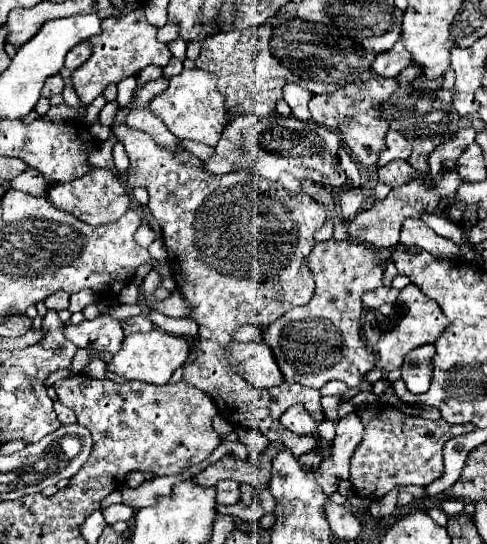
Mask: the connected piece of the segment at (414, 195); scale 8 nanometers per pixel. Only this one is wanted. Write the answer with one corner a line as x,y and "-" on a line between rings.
449,170
443,174
443,178
439,182
419,182
419,180
411,180
407,182
405,186
399,186
399,188
393,188
383,200
375,202
369,210
365,212
359,212
351,222
349,222
349,232
351,232
351,238
357,240
357,242
365,242
365,244
371,244
373,248
391,248
399,242
399,234
401,234
401,226
403,226
403,220
405,218
413,218
413,220
419,220
423,212
431,212
435,216
441,216
441,218
449,218
447,210
449,208
455,208
457,206
457,190
459,186
463,184
465,180
455,172
455,170

